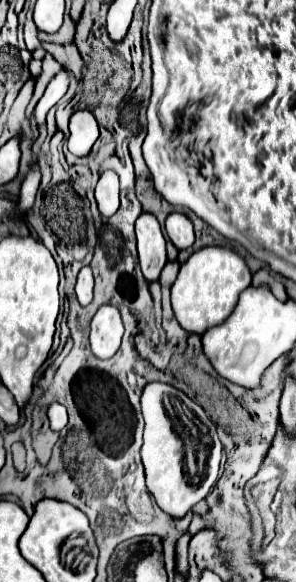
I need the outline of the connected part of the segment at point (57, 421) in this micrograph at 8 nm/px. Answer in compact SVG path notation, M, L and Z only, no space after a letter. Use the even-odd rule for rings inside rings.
M52 403L52 405L48 407L48 419L50 419L50 429L52 429L52 431L64 429L66 423L68 423L68 415L66 415L64 405Z

